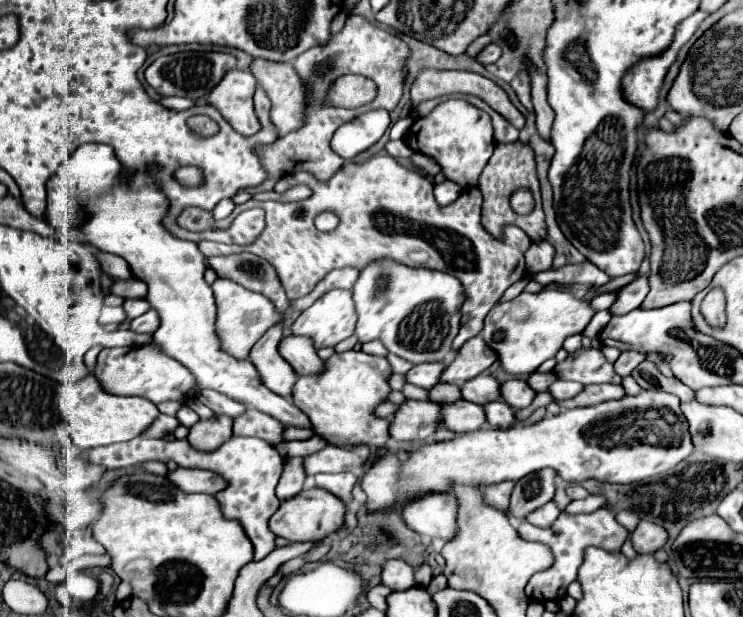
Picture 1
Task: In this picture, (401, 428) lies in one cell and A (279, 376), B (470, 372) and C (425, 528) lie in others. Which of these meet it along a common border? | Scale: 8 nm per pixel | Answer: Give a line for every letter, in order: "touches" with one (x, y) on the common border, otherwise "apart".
A: apart
B: apart
C: apart

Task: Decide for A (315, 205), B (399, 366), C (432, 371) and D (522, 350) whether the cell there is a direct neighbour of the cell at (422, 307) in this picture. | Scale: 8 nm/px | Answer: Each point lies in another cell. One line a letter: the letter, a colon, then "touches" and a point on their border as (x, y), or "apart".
A: touches (463, 295)
B: touches (399, 356)
C: touches (432, 361)
D: apart

